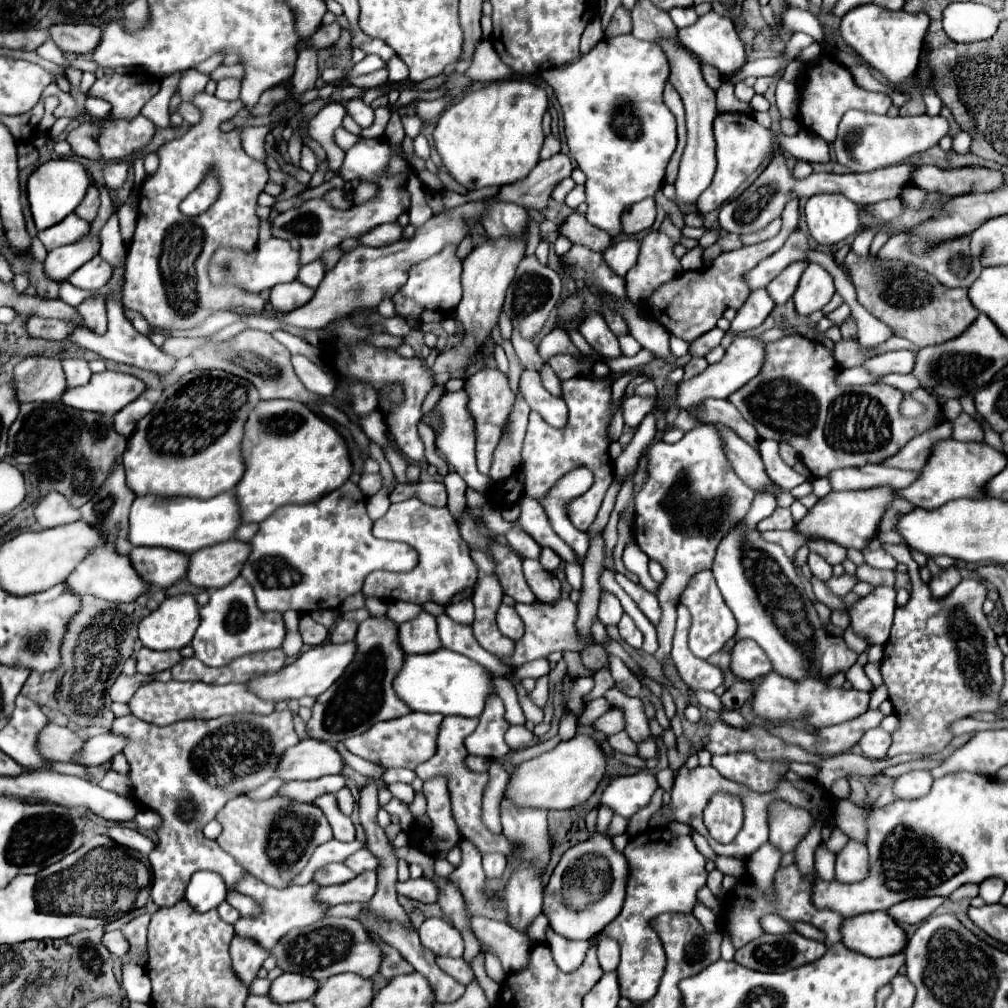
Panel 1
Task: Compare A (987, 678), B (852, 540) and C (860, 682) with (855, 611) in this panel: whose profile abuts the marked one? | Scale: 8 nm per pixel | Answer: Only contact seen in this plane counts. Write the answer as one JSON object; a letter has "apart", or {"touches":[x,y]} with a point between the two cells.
{"A":{"touches":[891,625]},"B":"apart","C":"apart"}

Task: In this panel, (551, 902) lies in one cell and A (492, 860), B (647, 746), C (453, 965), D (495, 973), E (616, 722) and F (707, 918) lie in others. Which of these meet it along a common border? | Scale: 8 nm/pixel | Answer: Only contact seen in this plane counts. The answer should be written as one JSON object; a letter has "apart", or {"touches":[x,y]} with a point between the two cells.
{"A":"apart","B":"apart","C":"apart","D":"apart","E":"apart","F":"apart"}

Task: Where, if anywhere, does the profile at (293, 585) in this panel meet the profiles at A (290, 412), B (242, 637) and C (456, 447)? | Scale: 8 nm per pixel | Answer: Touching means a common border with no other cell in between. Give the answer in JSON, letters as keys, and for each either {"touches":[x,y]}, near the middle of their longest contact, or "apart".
{"A":{"touches":[304,503]},"B":{"touches":[255,597]},"C":"apart"}

